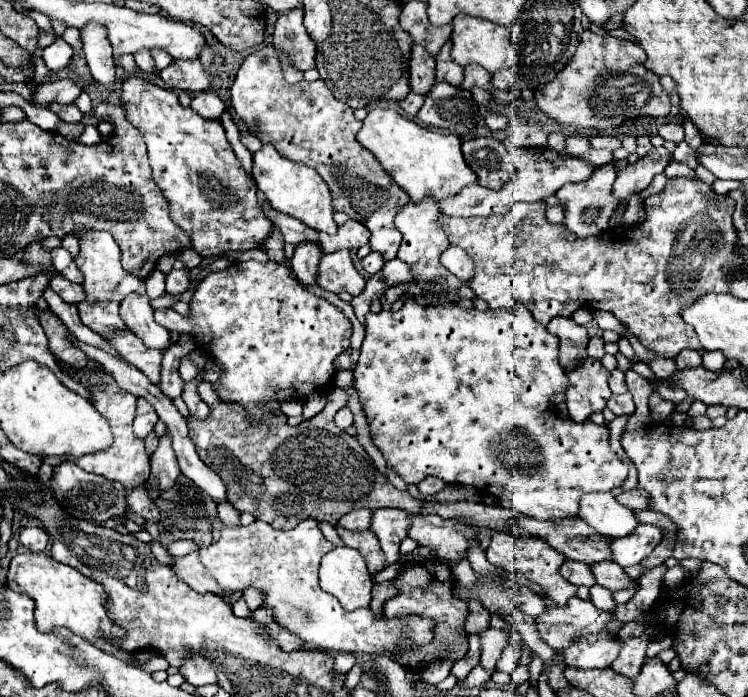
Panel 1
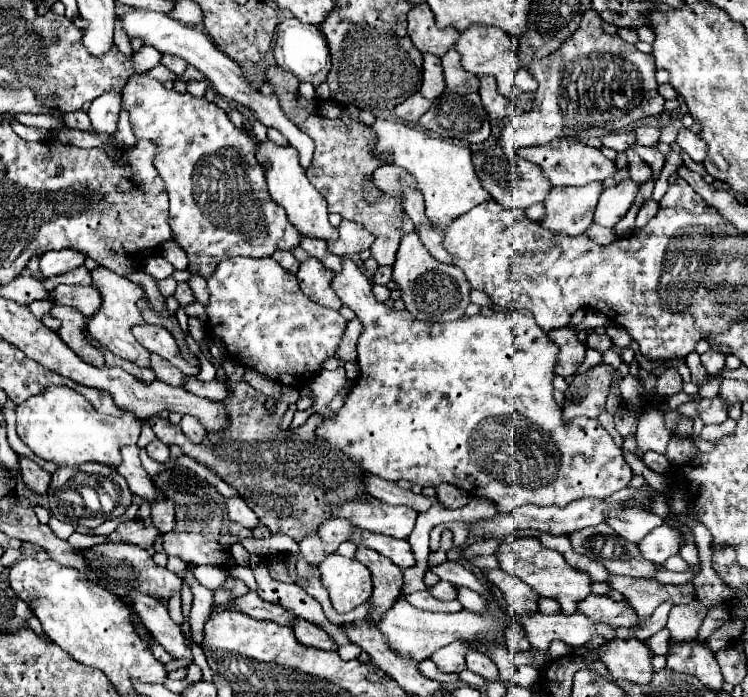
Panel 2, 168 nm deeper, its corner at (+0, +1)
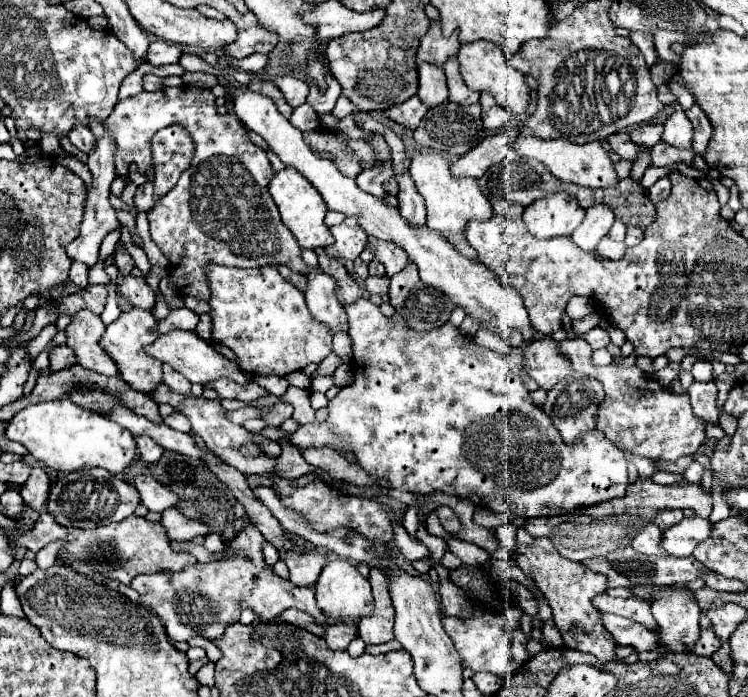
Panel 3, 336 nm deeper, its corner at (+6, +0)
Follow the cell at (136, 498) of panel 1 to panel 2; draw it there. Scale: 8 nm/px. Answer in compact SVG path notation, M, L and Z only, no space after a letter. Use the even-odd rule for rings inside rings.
M154 500L150 502L152 506L152 512L150 512L150 518L152 518L152 524L162 532L170 532L174 528L174 504L172 500Z

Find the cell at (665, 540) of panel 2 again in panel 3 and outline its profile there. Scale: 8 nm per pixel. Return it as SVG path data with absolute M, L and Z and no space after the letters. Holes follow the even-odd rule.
M684 517L670 529L662 531L660 547L674 557L690 557L694 547L708 537L712 531L712 521L702 517Z

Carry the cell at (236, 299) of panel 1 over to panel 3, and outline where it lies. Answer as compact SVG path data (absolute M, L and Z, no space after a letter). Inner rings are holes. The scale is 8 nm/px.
M208 263L204 267L208 287L212 291L212 341L230 347L236 353L240 369L250 375L288 375L292 371L300 371L310 363L320 363L332 353L332 333L324 329L314 317L310 315L304 295L286 281L276 267L258 267L258 269L238 269L238 267L224 267L216 263Z

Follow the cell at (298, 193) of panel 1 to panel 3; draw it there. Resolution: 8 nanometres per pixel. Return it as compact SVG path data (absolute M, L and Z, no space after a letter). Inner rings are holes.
M286 167L284 171L278 171L276 177L270 181L268 189L270 189L274 203L278 205L282 223L292 231L292 235L296 237L296 241L302 249L318 249L318 247L332 245L330 231L324 223L328 207L324 205L324 199L320 197L320 193L316 193L316 189L296 169Z

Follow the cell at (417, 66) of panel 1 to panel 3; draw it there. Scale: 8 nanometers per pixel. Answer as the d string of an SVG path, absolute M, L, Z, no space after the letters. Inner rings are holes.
M418 63L418 97L424 105L436 107L448 101L448 87L446 87L446 75L442 67L430 65L430 63Z

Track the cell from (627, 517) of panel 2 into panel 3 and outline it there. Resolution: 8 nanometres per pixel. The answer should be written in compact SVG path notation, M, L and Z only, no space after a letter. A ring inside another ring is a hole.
M644 525L642 529L638 529L636 537L632 539L632 547L644 555L666 555L660 549L660 537L662 531L658 531L656 525Z

